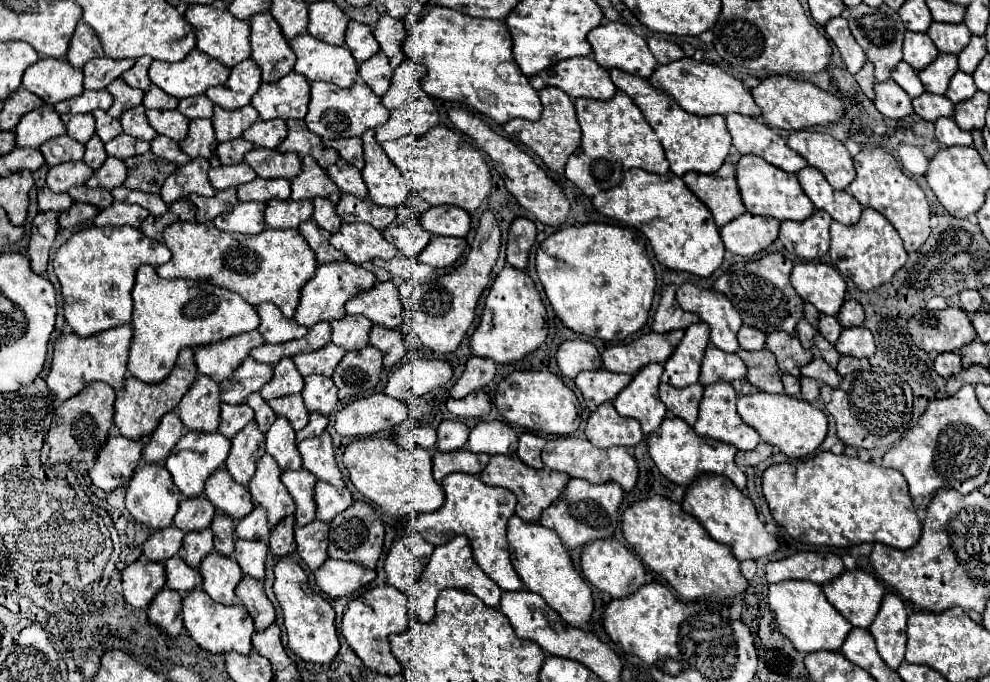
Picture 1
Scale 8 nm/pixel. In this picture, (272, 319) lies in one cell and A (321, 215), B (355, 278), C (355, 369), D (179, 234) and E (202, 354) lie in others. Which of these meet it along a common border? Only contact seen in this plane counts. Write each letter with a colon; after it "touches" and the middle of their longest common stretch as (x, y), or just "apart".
A: apart
B: touches (299, 324)
C: apart
D: touches (277, 308)
E: touches (261, 335)

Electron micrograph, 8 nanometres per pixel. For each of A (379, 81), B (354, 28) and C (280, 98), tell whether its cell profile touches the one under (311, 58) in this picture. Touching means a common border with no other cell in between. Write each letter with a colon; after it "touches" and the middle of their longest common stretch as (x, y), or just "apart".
A: touches (358, 72)
B: touches (351, 54)
C: touches (302, 74)

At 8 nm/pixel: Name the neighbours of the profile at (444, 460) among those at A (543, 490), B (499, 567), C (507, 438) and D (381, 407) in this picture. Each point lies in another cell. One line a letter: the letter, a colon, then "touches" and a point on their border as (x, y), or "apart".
A: touches (485, 465)
B: touches (456, 472)
C: touches (477, 452)
D: apart

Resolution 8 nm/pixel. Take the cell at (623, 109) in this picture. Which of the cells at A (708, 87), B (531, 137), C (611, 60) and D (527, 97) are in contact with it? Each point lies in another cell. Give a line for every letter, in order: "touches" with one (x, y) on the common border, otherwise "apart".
A: apart
B: touches (580, 138)
C: apart
D: apart

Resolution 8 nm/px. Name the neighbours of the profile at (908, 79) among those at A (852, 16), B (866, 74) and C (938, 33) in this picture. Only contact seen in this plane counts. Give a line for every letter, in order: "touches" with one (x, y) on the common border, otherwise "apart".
A: touches (895, 67)
B: apart
C: apart

